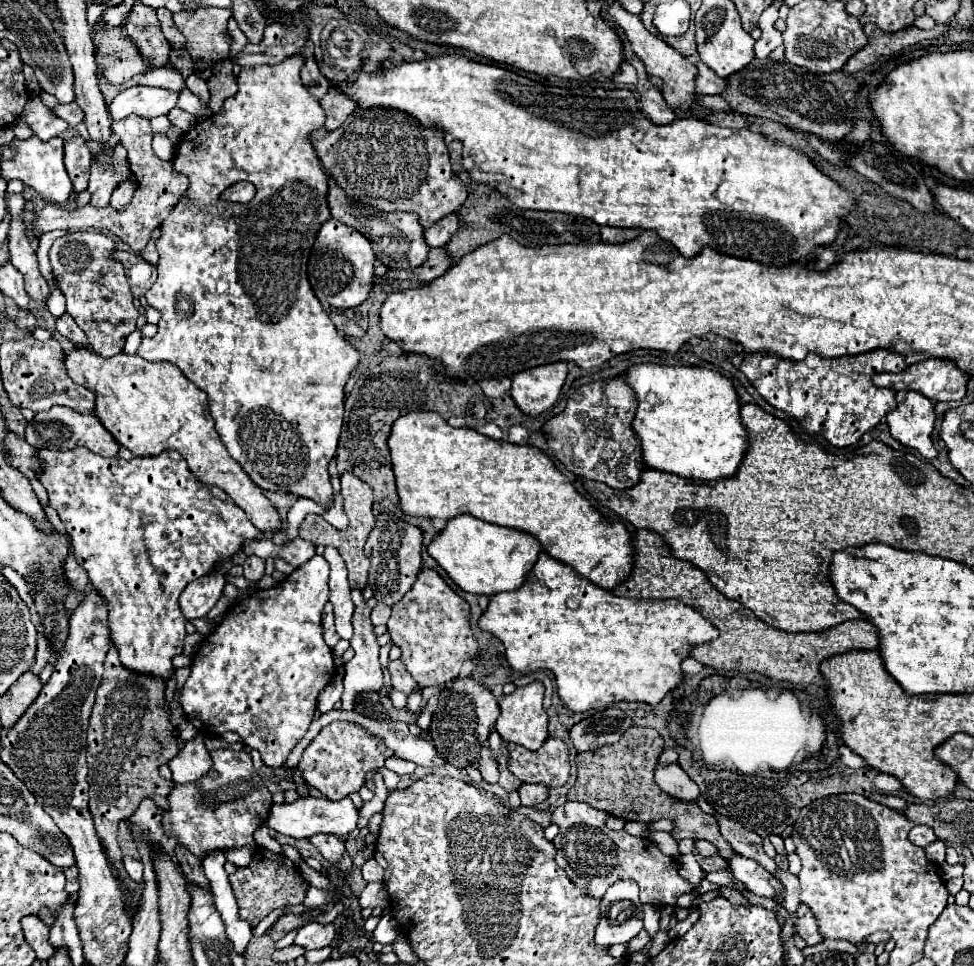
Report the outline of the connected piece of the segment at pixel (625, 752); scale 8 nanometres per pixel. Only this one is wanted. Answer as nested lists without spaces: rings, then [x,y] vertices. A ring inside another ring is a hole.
[[[631,726],[619,742],[603,746],[593,752],[577,754],[577,782],[569,790],[567,800],[585,802],[597,810],[605,810],[611,816],[623,818],[623,820],[641,820],[641,822],[655,822],[661,818],[669,818],[675,822],[673,838],[693,838],[693,840],[709,840],[719,854],[727,860],[733,856],[733,848],[721,840],[721,834],[717,832],[717,818],[711,814],[705,814],[699,810],[695,802],[685,802],[669,794],[665,794],[653,780],[653,770],[657,766],[659,754],[663,750],[663,736],[653,728],[641,728]]]

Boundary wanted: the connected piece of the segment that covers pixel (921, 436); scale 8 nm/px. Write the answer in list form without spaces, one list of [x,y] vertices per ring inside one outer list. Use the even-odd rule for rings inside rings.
[[[913,390],[901,392],[897,408],[887,414],[887,424],[891,436],[903,446],[915,448],[927,460],[937,456],[931,442],[935,410],[929,398]]]

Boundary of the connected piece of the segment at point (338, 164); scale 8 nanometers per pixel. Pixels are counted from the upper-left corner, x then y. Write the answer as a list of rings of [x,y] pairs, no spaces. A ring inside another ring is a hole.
[[[371,106],[367,110],[357,108],[337,130],[315,130],[309,136],[309,142],[313,144],[313,150],[323,168],[333,174],[337,184],[341,184],[341,188],[345,188],[349,196],[365,204],[373,204],[377,210],[383,212],[415,212],[423,228],[429,228],[443,216],[455,212],[467,198],[467,190],[459,176],[455,174],[453,178],[443,132],[439,128],[423,126],[407,112],[385,106]]]

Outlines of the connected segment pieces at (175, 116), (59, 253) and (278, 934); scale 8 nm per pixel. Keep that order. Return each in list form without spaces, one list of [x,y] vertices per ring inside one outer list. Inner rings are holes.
[[[173,108],[173,110],[169,112],[169,120],[171,120],[171,124],[179,126],[183,132],[189,132],[189,130],[195,128],[195,124],[197,124],[197,120],[195,120],[193,114],[189,114],[189,112],[185,112],[185,110],[179,110],[179,108]]]
[[[75,232],[53,242],[49,258],[59,288],[67,298],[67,314],[87,334],[91,350],[103,358],[123,352],[127,334],[135,330],[139,310],[133,304],[133,294],[123,270],[123,264],[113,260],[115,242],[99,232]]]
[[[289,914],[289,916],[283,916],[283,918],[279,918],[277,920],[277,924],[275,924],[275,928],[271,930],[271,938],[273,938],[273,942],[277,942],[277,940],[281,940],[287,932],[291,932],[291,930],[295,930],[295,928],[301,928],[305,922],[303,922],[303,918],[301,916],[295,916],[295,914]]]

